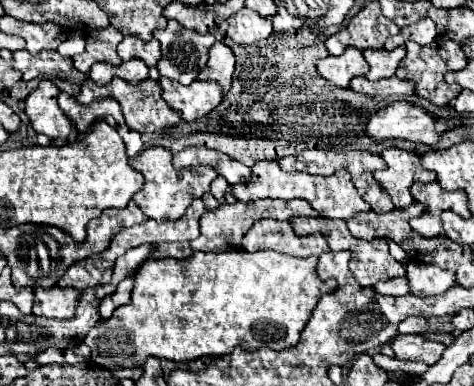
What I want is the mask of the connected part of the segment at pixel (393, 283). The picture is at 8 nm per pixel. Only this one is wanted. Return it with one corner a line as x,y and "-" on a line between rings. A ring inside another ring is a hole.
392,278
386,282
378,282
374,284
374,290
378,290
378,294
406,294
406,278

